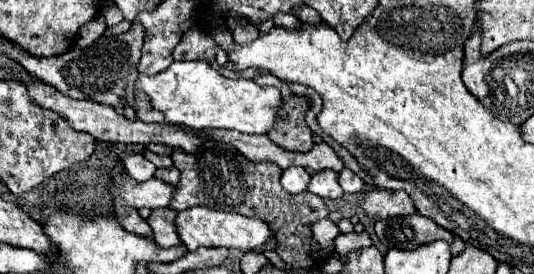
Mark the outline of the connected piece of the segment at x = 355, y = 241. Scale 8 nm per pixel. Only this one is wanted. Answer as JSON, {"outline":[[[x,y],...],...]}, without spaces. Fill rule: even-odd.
{"outline":[[[366,232],[356,233],[346,233],[340,234],[334,240],[334,250],[336,254],[340,254],[340,256],[346,256],[348,252],[352,252],[352,250],[358,250],[358,248],[366,248],[372,246],[372,240],[368,238],[368,234]]]}

